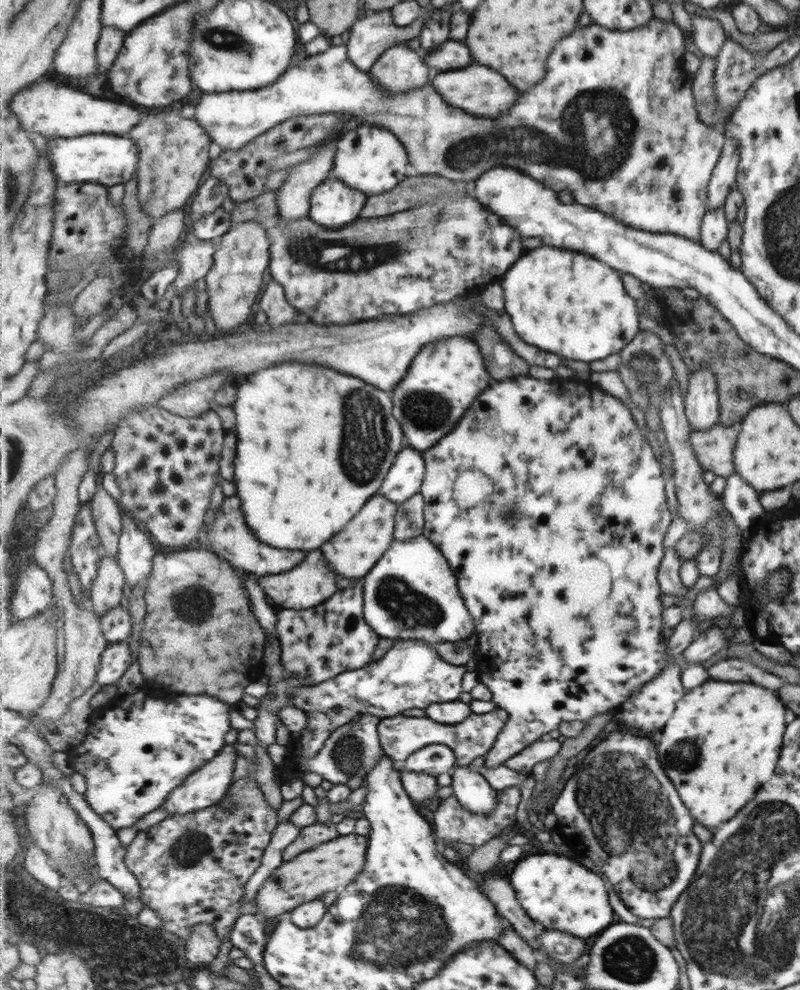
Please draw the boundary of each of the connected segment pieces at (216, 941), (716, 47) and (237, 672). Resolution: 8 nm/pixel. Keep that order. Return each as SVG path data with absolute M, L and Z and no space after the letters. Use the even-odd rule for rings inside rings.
M200 923L190 931L186 936L186 958L197 967L207 967L219 956L222 940L212 924Z
M690 14L689 17L691 39L696 50L700 51L705 58L714 60L727 38L721 23L701 14Z
M194 549L156 554L145 588L147 614L141 633L138 662L144 680L154 681L178 694L215 695L236 707L245 688L265 676L265 633L252 611L250 594L232 564L212 550Z

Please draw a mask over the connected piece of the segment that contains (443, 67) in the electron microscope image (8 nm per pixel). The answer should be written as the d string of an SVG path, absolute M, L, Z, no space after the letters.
M451 39L445 42L445 45L441 45L437 51L423 57L434 73L467 68L473 62L473 54L465 41Z

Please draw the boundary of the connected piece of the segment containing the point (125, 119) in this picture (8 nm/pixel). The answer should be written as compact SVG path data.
M42 79L24 88L11 101L18 119L41 139L75 138L85 134L127 134L141 120L139 110L111 100L99 100L91 92L81 92L60 83Z

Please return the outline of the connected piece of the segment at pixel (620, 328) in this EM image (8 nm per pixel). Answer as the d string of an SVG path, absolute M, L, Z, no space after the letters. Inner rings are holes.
M542 244L523 254L500 280L505 289L506 312L511 315L518 336L541 350L589 363L620 353L640 331L637 302L627 294L619 271L579 251Z

